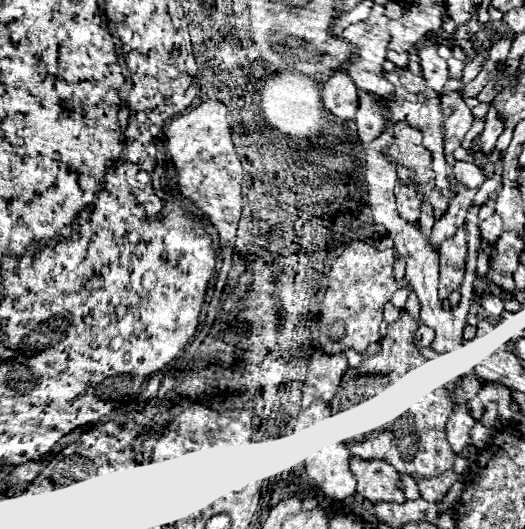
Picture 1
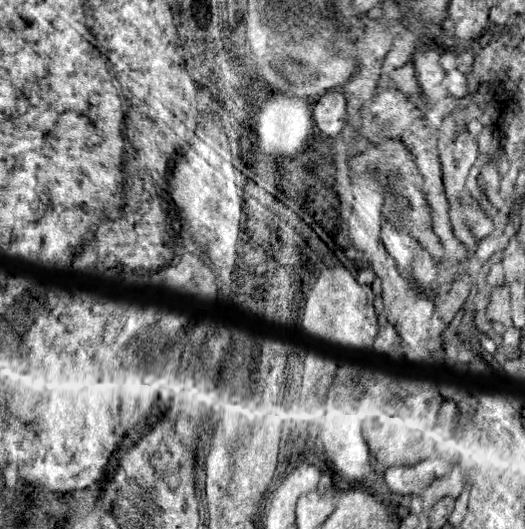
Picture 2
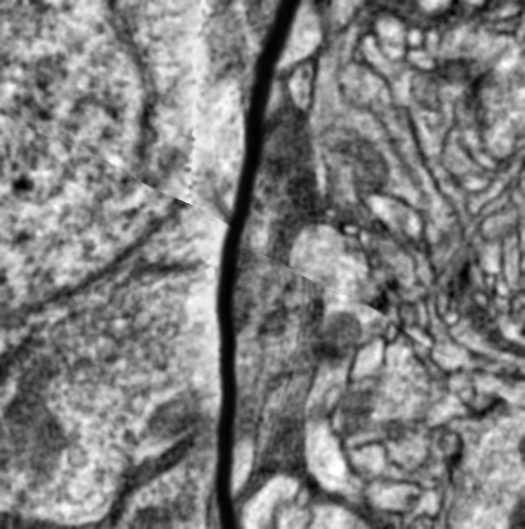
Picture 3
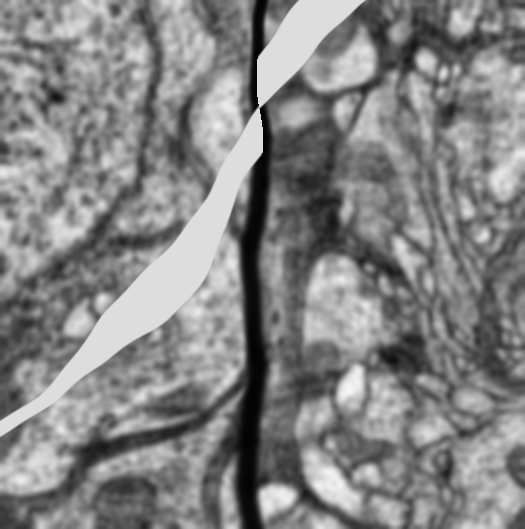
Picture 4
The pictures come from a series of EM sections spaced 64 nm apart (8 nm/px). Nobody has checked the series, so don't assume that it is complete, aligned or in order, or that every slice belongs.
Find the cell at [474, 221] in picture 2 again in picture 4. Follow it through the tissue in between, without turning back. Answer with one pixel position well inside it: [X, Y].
[481, 232]

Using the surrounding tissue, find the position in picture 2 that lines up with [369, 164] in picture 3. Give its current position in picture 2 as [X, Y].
[395, 198]

